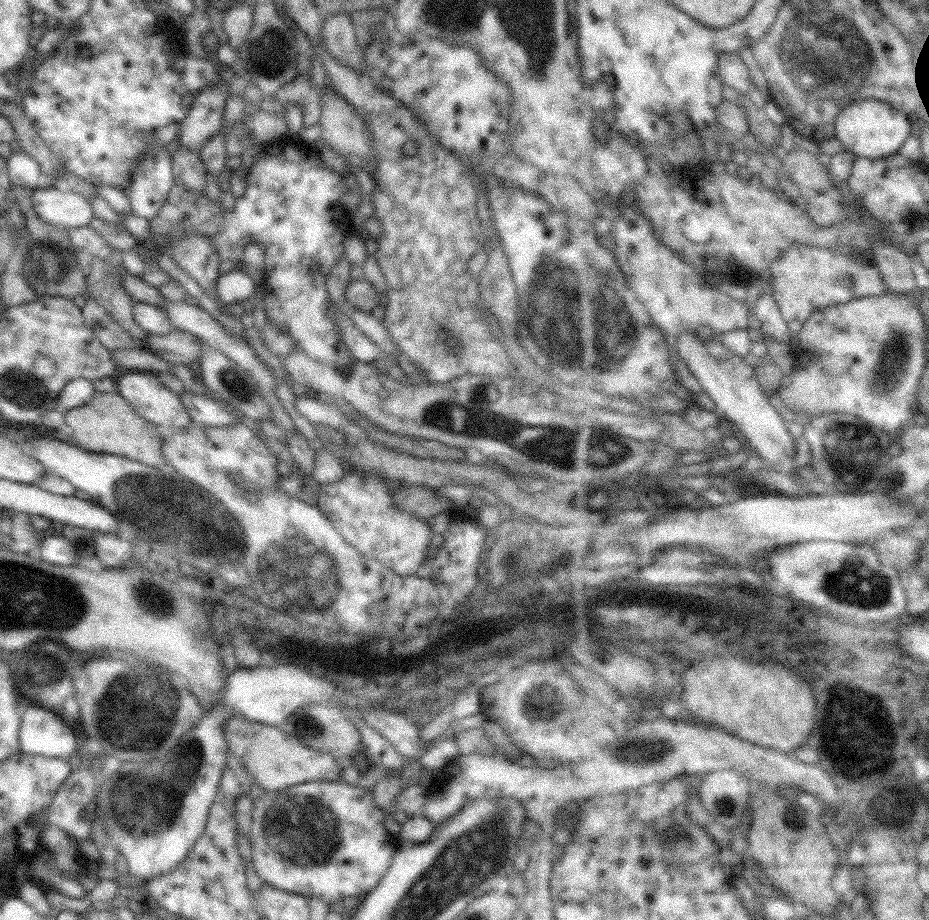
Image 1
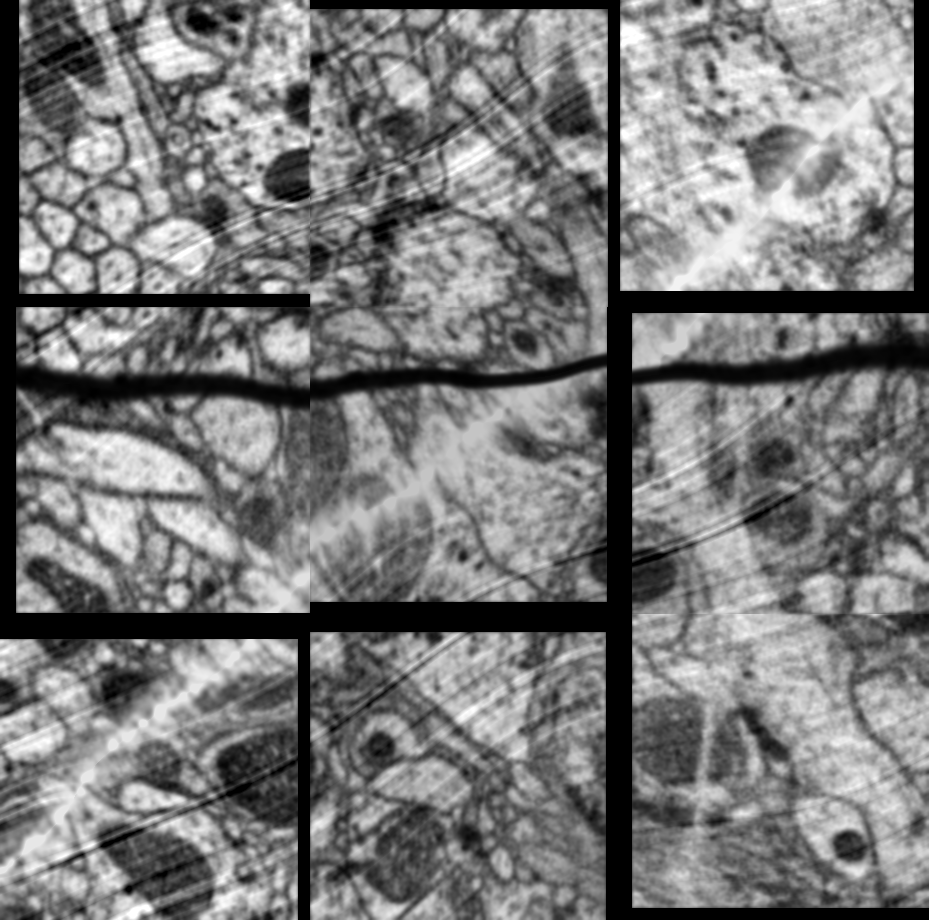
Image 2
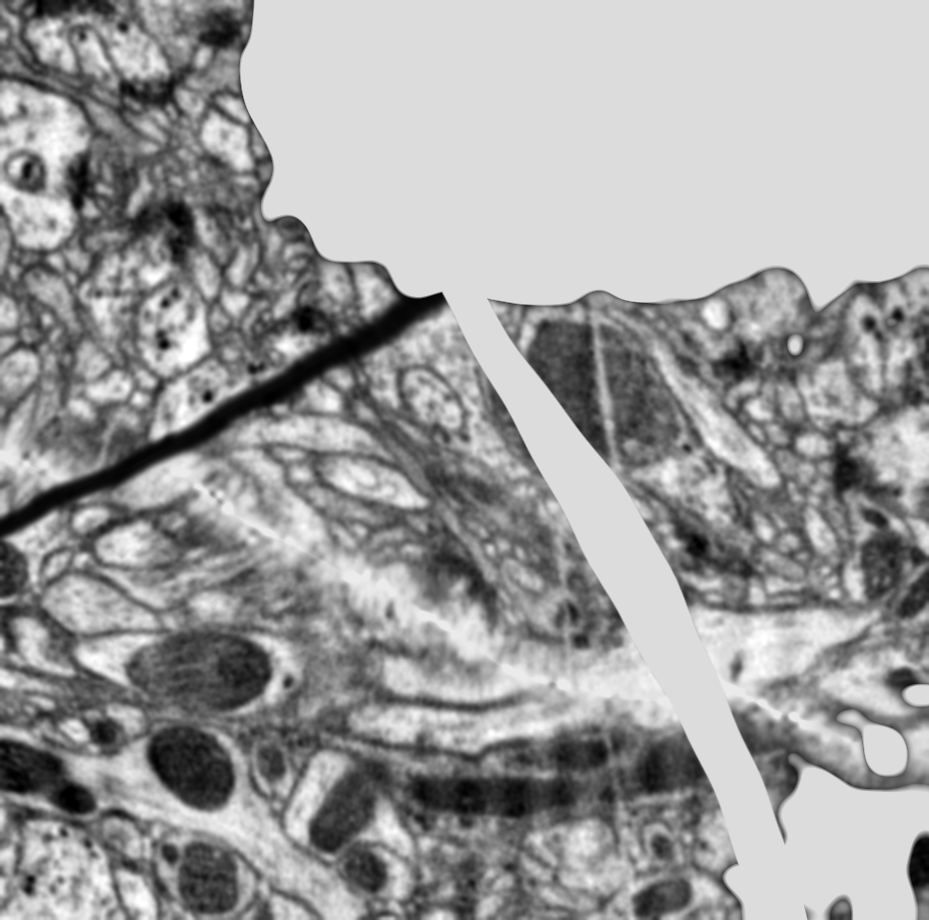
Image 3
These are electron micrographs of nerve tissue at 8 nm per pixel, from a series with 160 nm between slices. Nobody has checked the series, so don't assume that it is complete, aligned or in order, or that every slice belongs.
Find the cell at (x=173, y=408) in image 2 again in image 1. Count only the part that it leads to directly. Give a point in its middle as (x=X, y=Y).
(x=77, y=392)

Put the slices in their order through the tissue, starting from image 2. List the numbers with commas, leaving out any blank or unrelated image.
2, 1, 3

